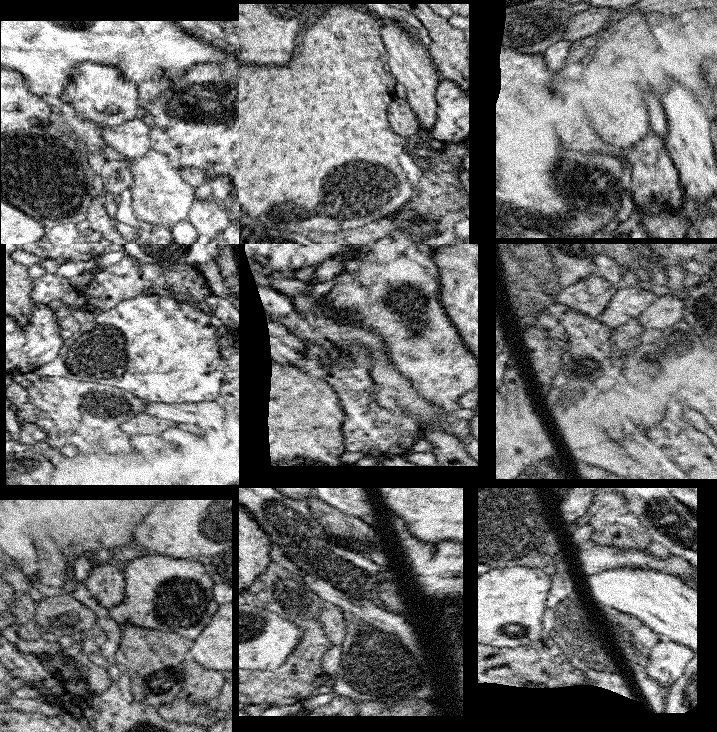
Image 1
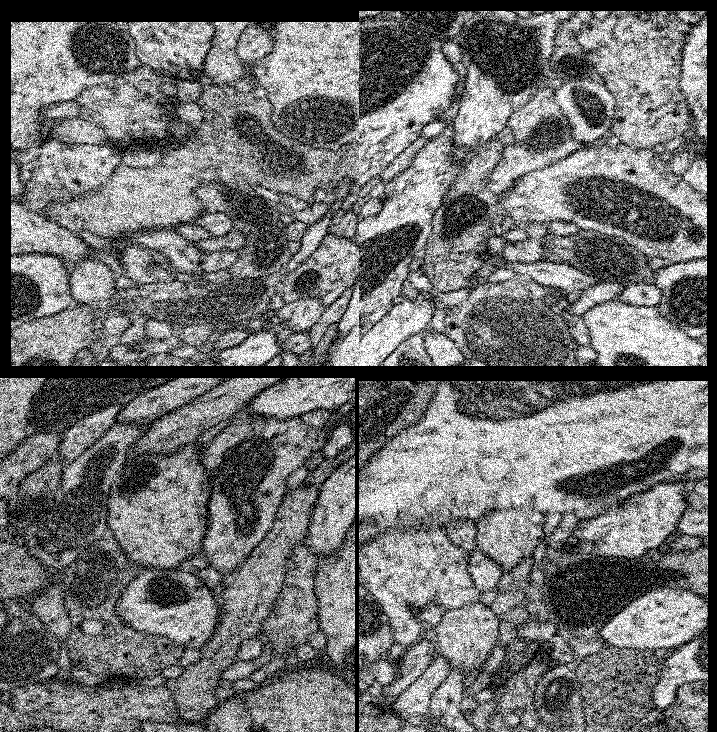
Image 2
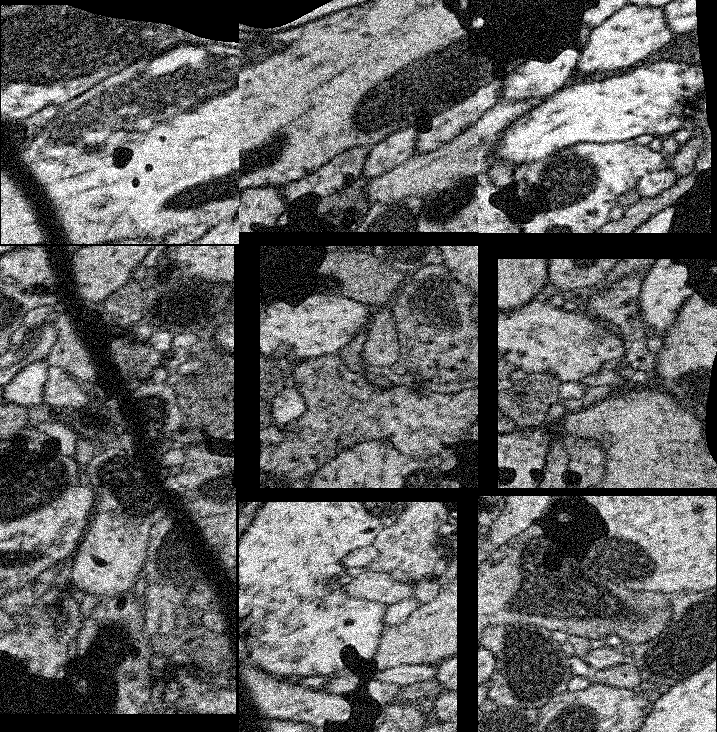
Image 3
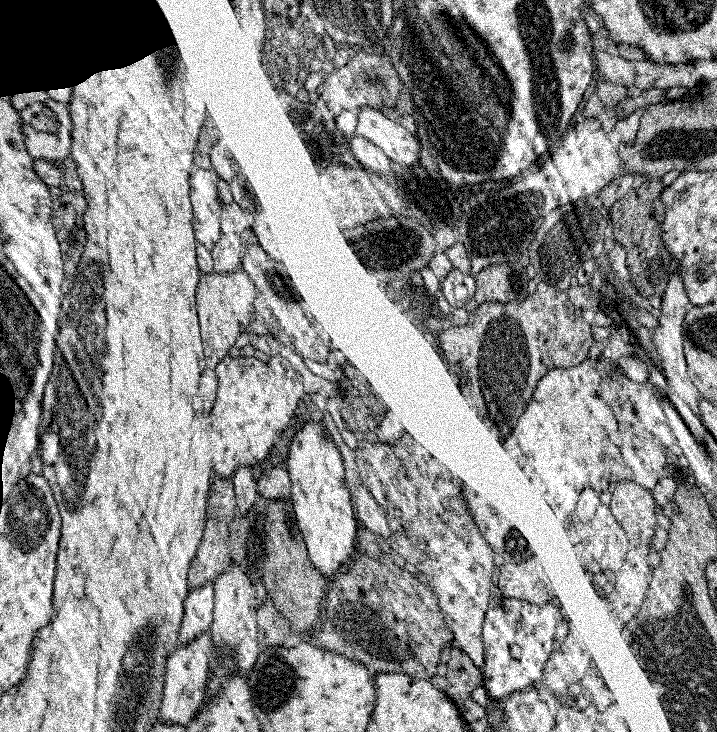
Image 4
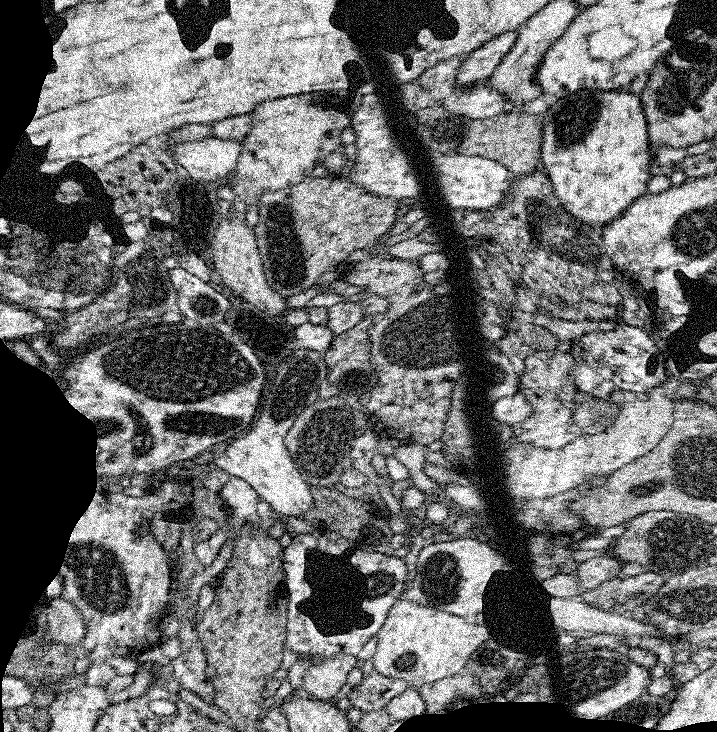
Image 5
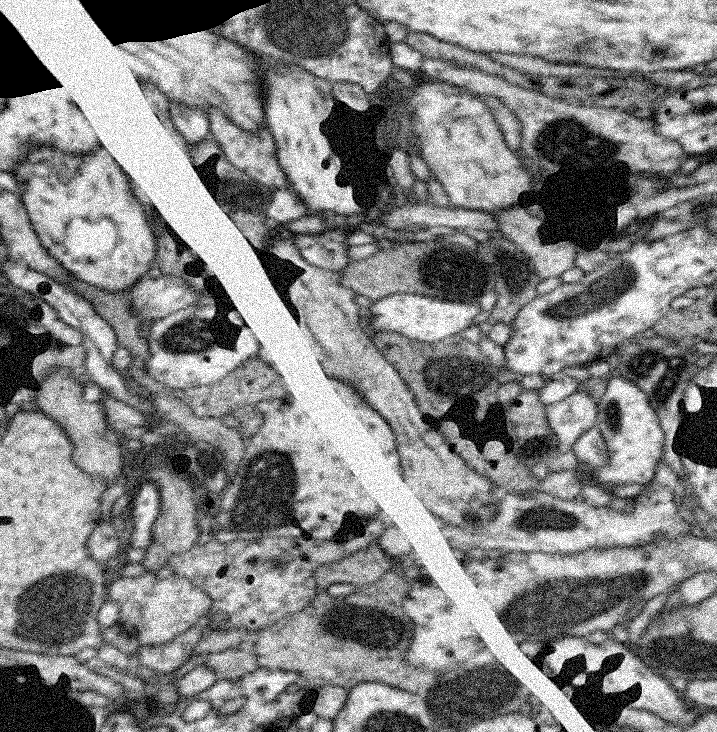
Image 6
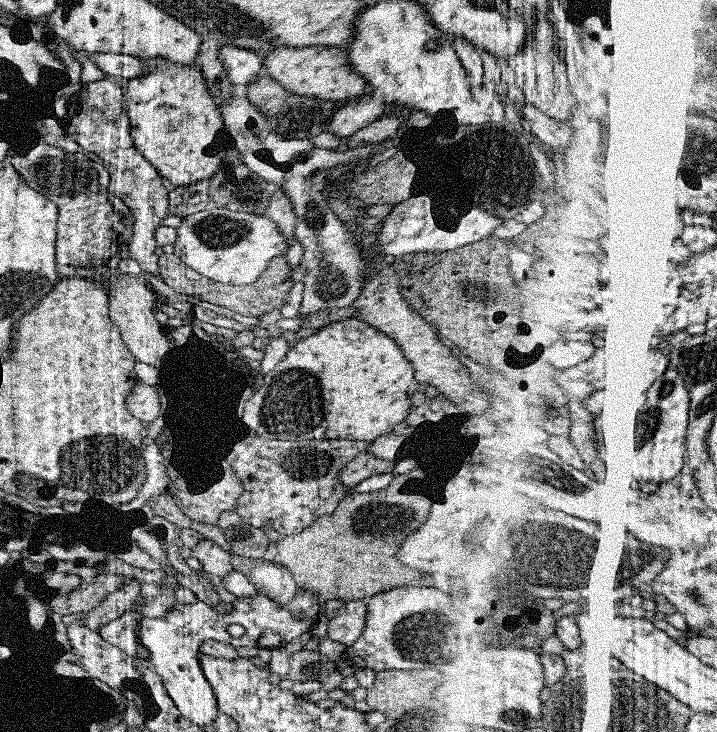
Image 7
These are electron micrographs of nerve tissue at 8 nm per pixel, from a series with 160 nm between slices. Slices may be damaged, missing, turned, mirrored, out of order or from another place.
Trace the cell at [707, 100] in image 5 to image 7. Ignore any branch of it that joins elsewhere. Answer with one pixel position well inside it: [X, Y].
[96, 118]

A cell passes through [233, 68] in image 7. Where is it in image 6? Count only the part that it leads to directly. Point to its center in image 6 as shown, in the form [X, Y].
[192, 125]

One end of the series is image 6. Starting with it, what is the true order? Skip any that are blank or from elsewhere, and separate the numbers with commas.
6, 7, 1, 2, 3, 4, 5

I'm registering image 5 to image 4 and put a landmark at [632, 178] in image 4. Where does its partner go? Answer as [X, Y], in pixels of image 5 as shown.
[280, 506]

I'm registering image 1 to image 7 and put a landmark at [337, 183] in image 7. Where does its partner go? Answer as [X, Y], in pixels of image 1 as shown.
[384, 587]

